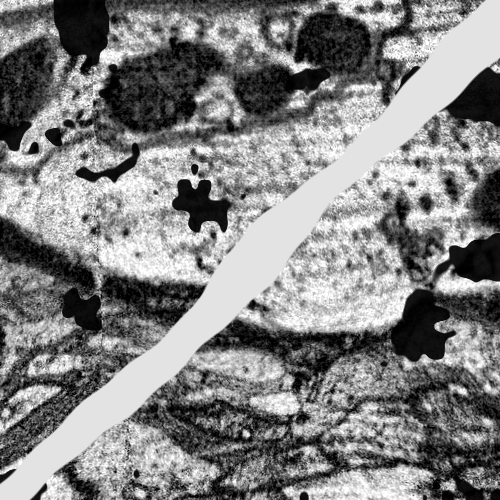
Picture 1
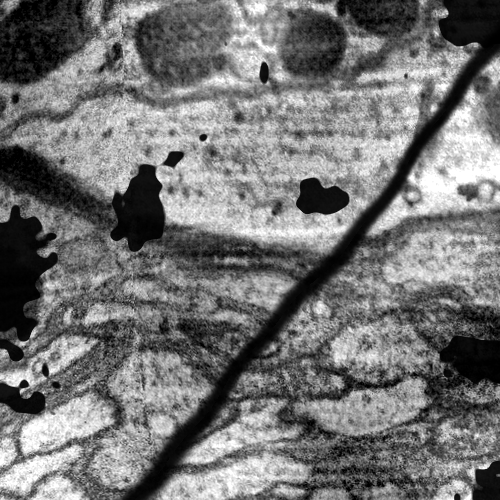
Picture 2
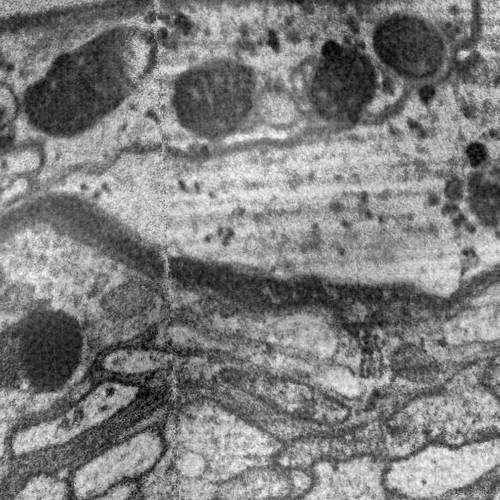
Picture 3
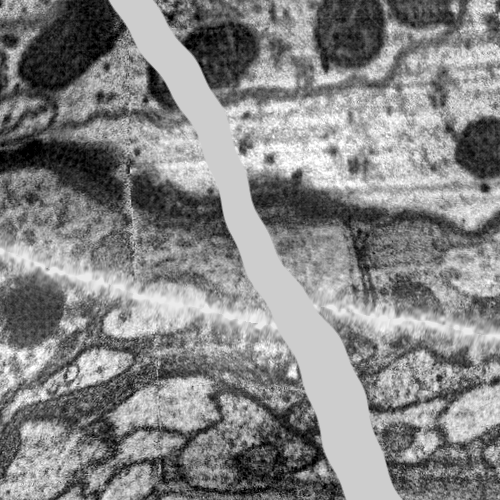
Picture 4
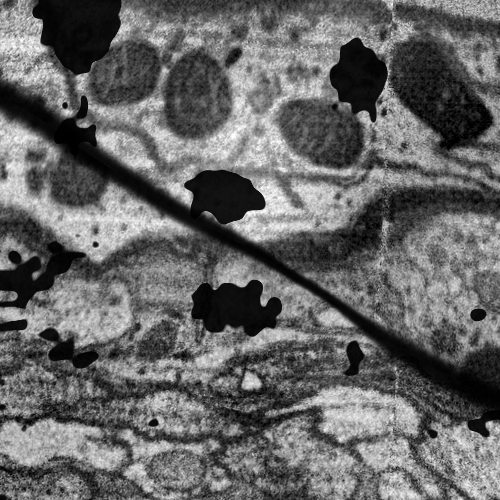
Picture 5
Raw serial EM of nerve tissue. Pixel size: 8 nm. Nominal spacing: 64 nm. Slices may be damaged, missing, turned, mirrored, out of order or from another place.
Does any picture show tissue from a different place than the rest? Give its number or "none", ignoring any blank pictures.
none

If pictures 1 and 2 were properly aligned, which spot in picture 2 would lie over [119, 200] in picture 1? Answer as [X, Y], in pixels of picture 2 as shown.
[154, 152]

